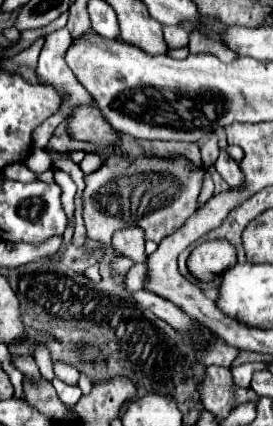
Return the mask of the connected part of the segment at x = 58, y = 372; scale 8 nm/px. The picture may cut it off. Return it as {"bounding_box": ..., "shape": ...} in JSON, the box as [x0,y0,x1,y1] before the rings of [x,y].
{"bounding_box":[54,362,79,385],"shape":[[[62,362],[54,364],[54,374],[57,378],[69,385],[78,385],[79,372],[73,366],[68,366]]]}

